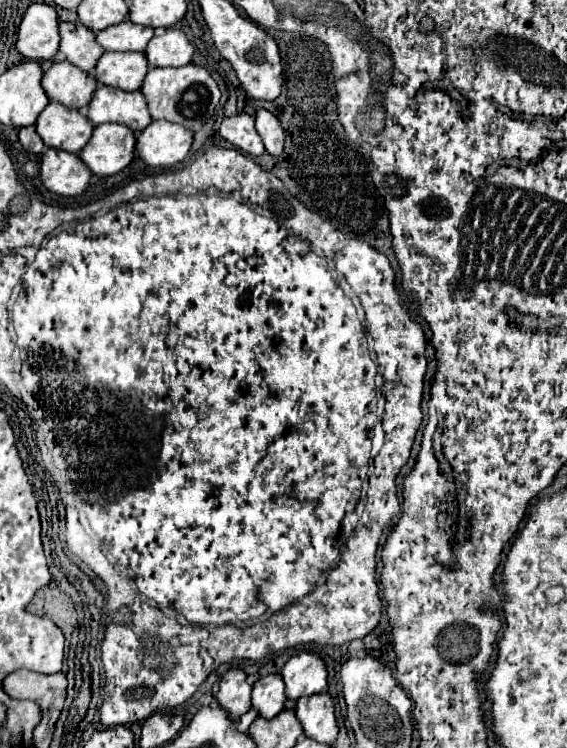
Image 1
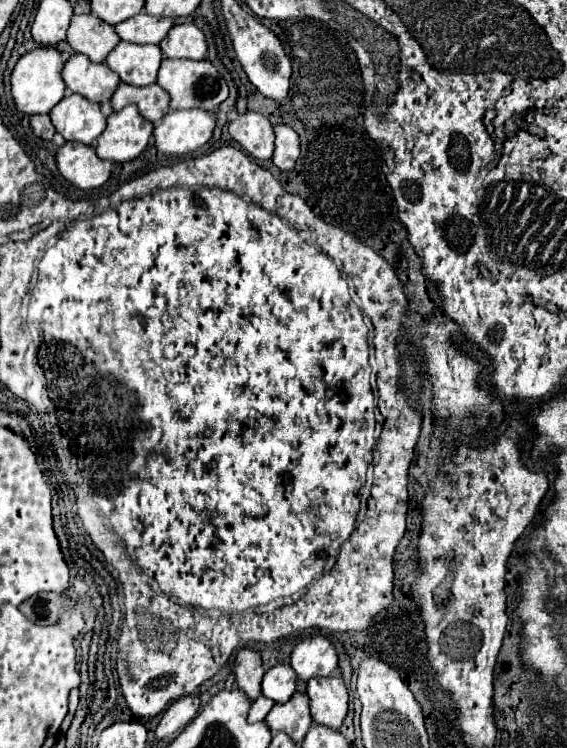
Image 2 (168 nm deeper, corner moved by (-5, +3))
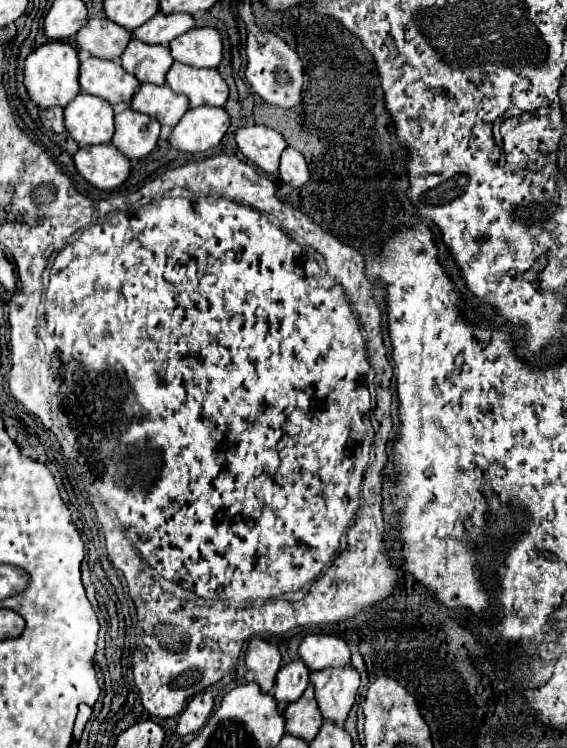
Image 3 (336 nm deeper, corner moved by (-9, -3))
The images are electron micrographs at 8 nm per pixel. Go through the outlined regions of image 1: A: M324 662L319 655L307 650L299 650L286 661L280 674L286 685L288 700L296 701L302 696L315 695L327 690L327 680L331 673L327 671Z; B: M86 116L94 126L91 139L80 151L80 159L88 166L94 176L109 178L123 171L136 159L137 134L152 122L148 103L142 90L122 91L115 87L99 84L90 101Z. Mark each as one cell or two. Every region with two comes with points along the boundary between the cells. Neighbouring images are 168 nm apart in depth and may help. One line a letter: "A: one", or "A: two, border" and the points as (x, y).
A: one
B: two, border (95, 126), (101, 122), (121, 122), (126, 124), (136, 134)

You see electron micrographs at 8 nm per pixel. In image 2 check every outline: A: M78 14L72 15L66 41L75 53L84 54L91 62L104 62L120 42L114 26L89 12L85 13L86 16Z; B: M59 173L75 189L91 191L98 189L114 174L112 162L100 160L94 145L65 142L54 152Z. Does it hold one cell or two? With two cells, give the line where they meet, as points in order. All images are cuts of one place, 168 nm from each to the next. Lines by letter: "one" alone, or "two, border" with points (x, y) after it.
A: one
B: one

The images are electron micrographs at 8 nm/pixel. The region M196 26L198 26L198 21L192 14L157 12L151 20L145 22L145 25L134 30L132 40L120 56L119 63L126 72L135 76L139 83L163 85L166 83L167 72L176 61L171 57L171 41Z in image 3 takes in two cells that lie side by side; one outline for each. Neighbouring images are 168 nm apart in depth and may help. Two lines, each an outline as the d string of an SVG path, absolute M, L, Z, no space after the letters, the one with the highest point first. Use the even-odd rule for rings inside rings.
M160 11L145 25L134 30L133 36L147 44L170 46L171 41L196 26L198 21L192 14L163 14Z
M134 36L119 59L123 69L135 76L139 83L156 85L166 83L167 72L175 61L170 46L147 44Z

